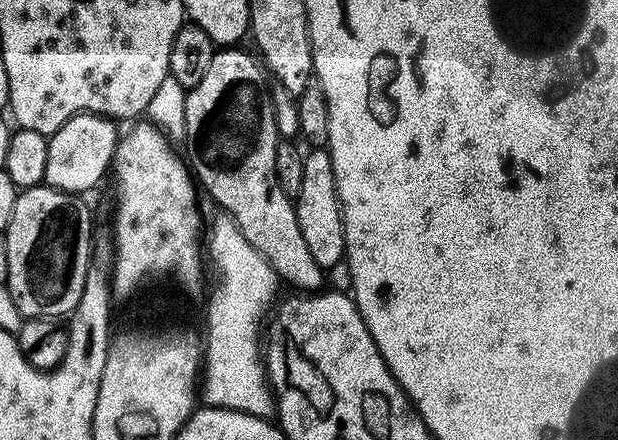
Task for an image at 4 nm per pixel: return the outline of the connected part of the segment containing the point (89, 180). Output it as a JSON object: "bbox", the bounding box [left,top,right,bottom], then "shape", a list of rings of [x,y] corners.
{"bbox":[44,113,119,195],"shape":[[[80,113],[67,119],[67,123],[48,138],[44,184],[60,193],[74,195],[85,195],[88,189],[95,188],[110,168],[113,152],[117,149],[119,132],[113,125],[116,124],[110,118],[94,113]]]}

